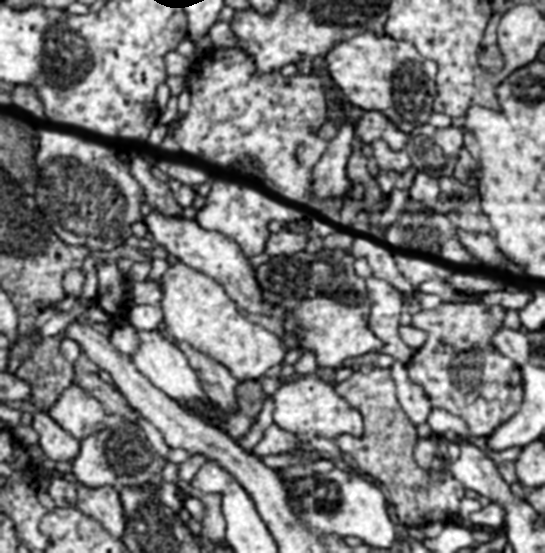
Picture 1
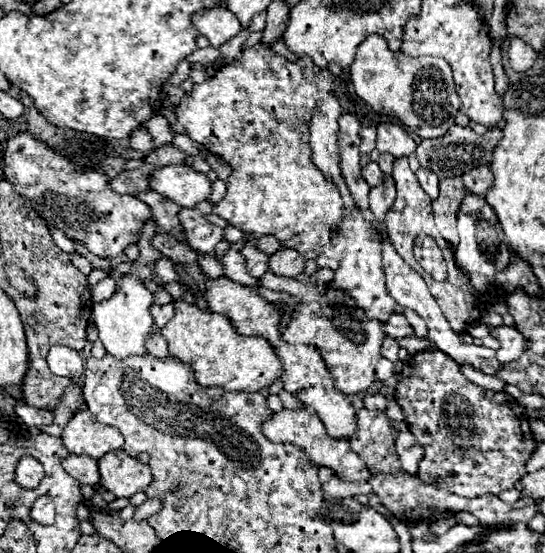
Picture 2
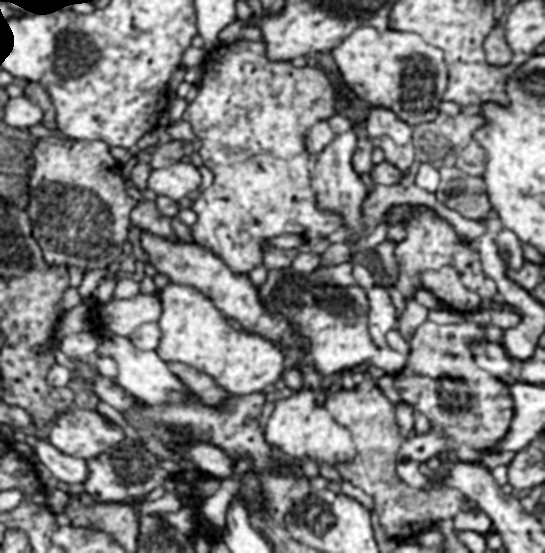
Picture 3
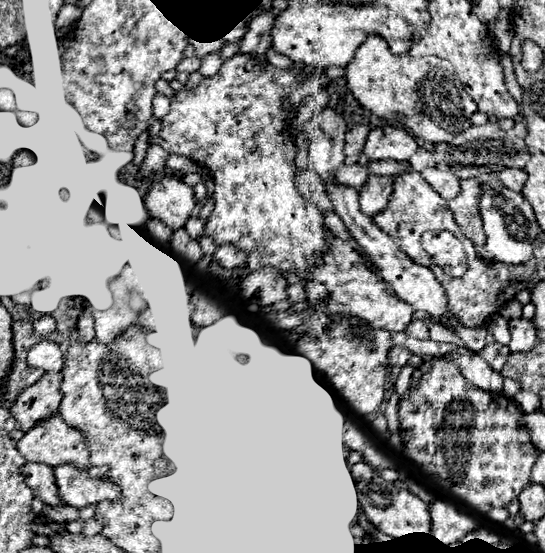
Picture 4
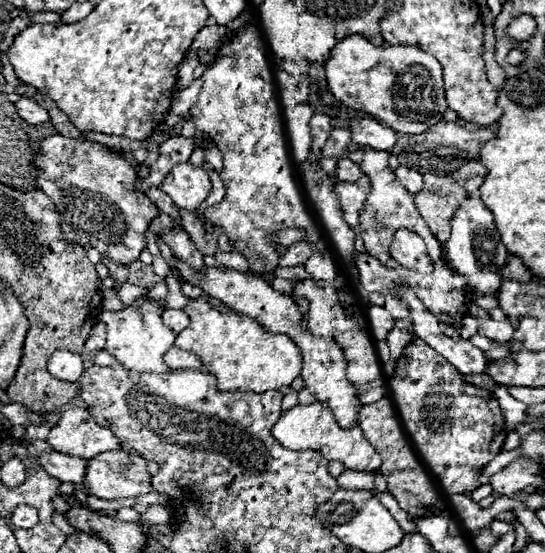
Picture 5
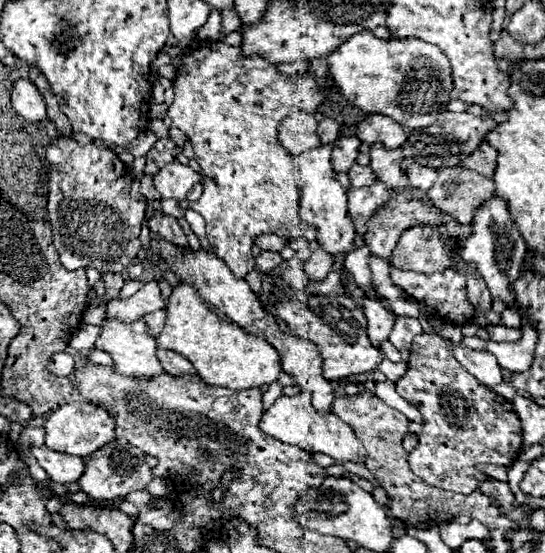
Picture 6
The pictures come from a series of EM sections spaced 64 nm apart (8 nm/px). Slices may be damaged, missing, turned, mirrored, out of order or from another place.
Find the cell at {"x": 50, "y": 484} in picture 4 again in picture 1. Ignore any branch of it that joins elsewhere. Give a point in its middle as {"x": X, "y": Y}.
{"x": 61, "y": 446}

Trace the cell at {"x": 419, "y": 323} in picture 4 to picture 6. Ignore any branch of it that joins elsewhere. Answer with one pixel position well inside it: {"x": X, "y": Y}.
{"x": 380, "y": 320}

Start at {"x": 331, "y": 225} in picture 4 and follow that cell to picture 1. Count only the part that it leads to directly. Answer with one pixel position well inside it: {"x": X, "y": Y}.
{"x": 310, "y": 152}

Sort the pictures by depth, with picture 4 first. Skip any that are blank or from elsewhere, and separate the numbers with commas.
4, 2, 5, 6, 3, 1

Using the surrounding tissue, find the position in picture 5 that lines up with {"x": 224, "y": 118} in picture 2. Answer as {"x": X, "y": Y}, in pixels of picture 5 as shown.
{"x": 225, "y": 105}

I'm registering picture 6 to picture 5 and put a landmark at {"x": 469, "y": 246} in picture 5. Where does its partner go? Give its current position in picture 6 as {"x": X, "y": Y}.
{"x": 486, "y": 235}

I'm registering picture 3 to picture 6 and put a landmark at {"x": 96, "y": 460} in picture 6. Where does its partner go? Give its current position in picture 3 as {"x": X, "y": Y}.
{"x": 105, "y": 466}

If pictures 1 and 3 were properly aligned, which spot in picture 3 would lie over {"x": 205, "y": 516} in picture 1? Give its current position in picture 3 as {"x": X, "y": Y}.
{"x": 208, "y": 520}

